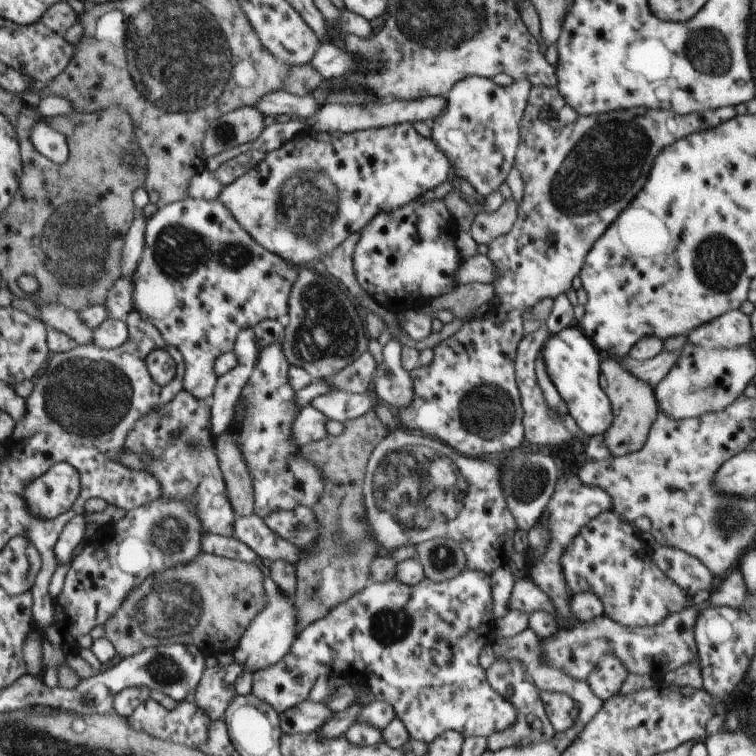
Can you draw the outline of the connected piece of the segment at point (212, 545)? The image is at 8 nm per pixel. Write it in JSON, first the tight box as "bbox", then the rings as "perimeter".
{"bbox":[201,532,259,564],"perimeter":[[[206,532],[201,538],[201,551],[218,556],[230,556],[230,559],[240,560],[246,564],[259,563],[257,554],[248,545],[236,540],[234,537],[221,536]]]}

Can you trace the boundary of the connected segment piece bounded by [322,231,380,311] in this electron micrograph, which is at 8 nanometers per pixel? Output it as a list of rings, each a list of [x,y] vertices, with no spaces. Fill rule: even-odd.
[[[360,231],[348,236],[340,246],[336,246],[332,252],[322,256],[322,262],[326,267],[326,275],[333,280],[340,281],[346,288],[364,304],[368,304],[375,311],[380,310],[378,300],[368,297],[359,286],[354,277],[352,255],[354,246],[360,240]]]

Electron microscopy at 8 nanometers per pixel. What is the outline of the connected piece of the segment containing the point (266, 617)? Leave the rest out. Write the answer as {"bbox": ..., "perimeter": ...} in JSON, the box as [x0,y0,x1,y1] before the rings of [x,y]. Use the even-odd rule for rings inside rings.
{"bbox":[230,577,298,673],"perimeter":[[[272,577],[264,578],[264,590],[266,592],[266,608],[261,615],[249,625],[245,637],[242,638],[240,647],[230,657],[238,664],[242,664],[250,673],[263,670],[282,660],[290,651],[295,638],[298,636],[298,616],[294,608],[293,598],[282,594]]]}

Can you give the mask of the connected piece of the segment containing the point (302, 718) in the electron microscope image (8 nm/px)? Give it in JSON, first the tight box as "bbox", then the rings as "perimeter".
{"bbox":[278,702,335,734],"perimeter":[[[300,702],[285,712],[278,713],[283,734],[310,734],[317,732],[335,712],[324,703]]]}

